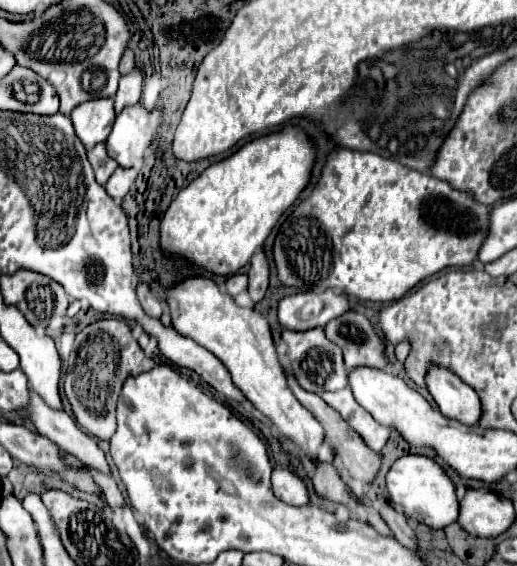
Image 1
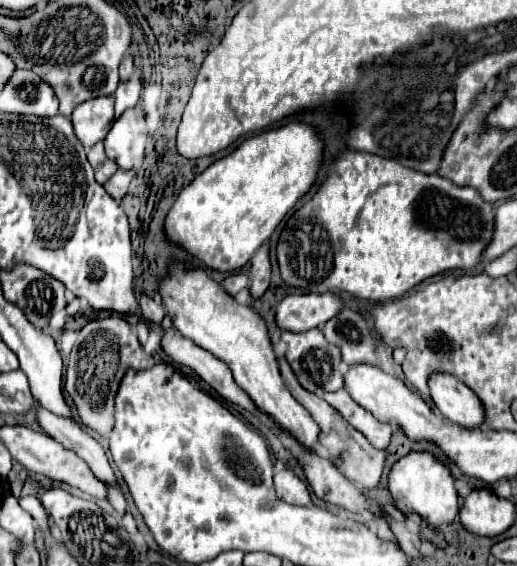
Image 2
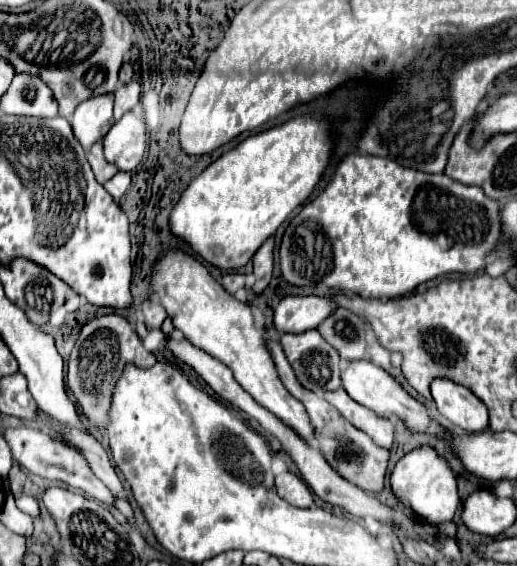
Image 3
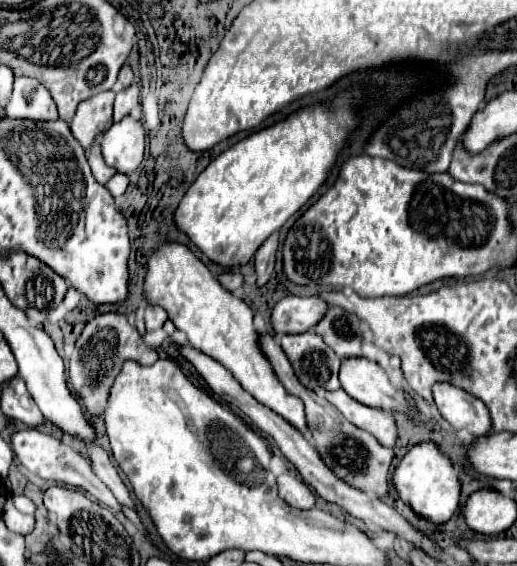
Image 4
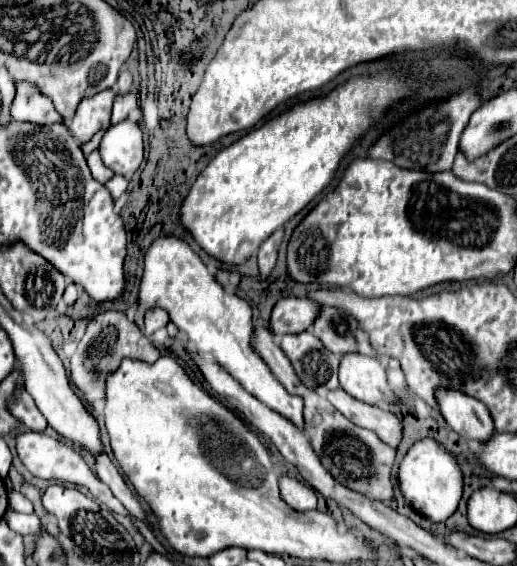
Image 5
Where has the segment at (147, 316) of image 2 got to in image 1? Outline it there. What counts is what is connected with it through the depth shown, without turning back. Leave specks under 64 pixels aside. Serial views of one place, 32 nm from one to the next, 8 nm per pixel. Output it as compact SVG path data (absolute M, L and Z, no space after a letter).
M140 282L140 284L138 284L138 288L136 288L136 292L138 292L138 300L140 300L140 304L142 304L144 312L146 312L148 316L152 316L152 318L158 318L158 320L160 320L160 316L162 316L162 304L160 304L160 300L150 292L148 284Z

